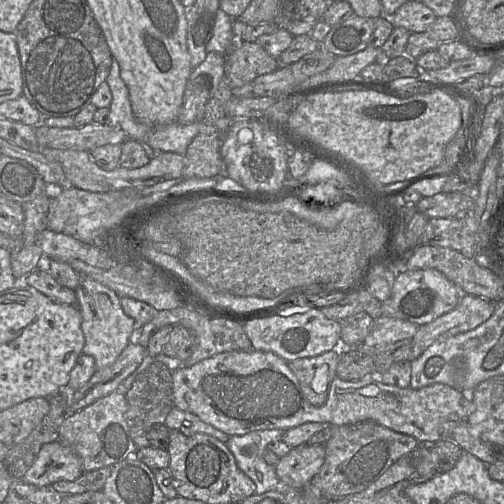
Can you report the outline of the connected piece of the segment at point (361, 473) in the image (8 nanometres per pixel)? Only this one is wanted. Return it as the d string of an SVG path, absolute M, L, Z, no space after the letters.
M373 421L339 426L325 444L324 464L308 488L328 501L358 493L376 481L394 462L414 450L419 444L413 436L396 432Z

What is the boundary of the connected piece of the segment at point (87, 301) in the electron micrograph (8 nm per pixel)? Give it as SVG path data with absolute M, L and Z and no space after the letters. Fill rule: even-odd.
M81 277L75 292L77 307L82 315L81 328L85 336L83 353L95 359L97 371L115 362L124 348L134 340L138 325L133 318L125 314L120 297L116 292L100 282L88 277Z

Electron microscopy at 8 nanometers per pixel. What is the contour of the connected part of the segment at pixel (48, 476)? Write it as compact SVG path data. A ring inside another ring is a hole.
M60 440L44 444L23 481L35 486L51 486L58 481L74 481L84 473L76 452Z

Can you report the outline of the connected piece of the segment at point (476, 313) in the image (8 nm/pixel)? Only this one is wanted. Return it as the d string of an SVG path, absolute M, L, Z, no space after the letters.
M463 294L457 306L432 322L419 326L417 333L412 340L393 351L383 351L374 356L374 369L372 375L381 375L392 364L401 361L413 361L419 357L431 344L438 340L443 340L447 337L454 336L459 333L470 331L490 318L495 311L496 301L490 301L483 297Z

